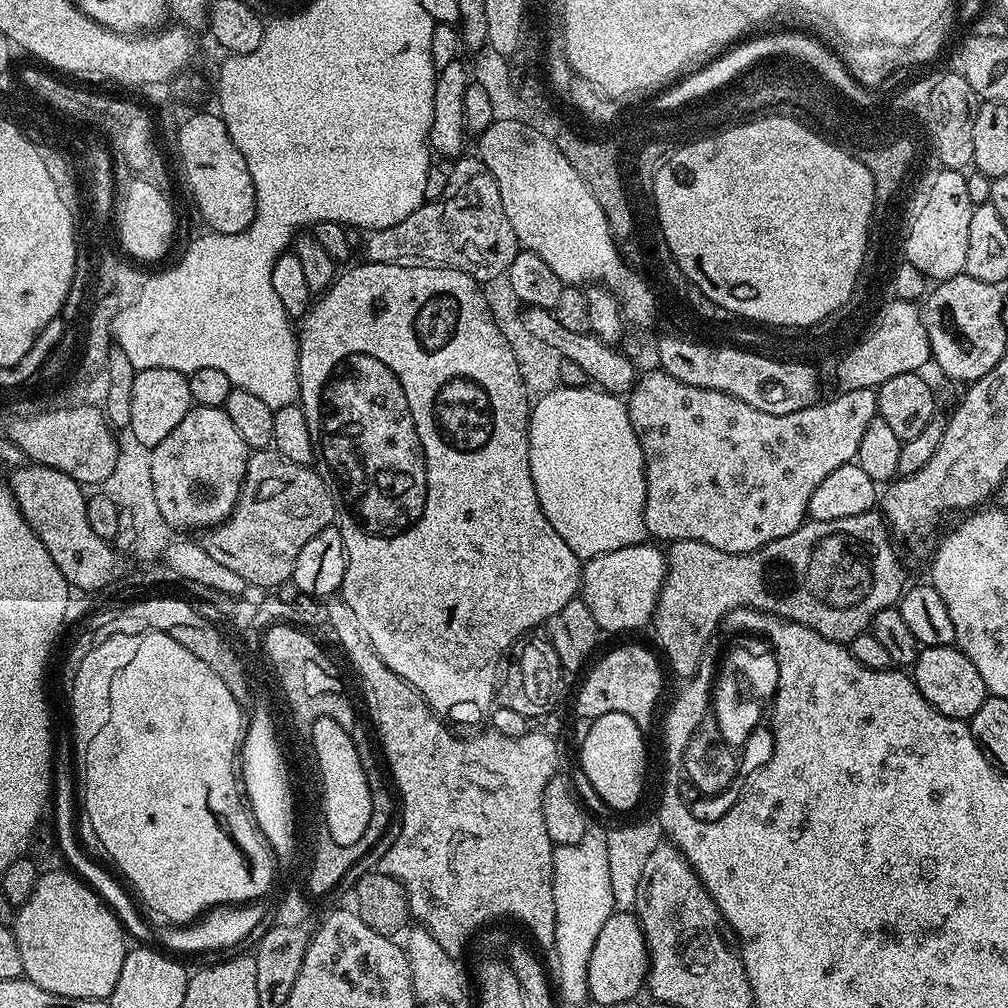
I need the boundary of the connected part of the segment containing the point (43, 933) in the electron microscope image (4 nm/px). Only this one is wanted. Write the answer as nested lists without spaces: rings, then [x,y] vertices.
[[[45,871],[38,878],[38,882],[34,886],[34,894],[30,894],[30,898],[26,898],[26,902],[16,910],[16,922],[14,931],[16,933],[16,941],[18,942],[18,950],[22,954],[22,966],[24,967],[24,976],[34,986],[38,986],[42,990],[46,990],[55,996],[65,996],[66,998],[78,998],[79,1000],[108,1000],[112,995],[114,986],[118,982],[118,974],[122,974],[122,962],[127,958],[130,948],[124,945],[126,941],[126,933],[120,919],[117,918],[115,912],[80,879],[79,876],[71,871],[64,872],[47,872]]]

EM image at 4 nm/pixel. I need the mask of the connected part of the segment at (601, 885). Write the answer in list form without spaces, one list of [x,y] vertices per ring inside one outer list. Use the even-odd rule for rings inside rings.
[[[589,834],[583,836],[577,844],[561,844],[552,849],[552,889],[554,890],[554,910],[556,911],[556,942],[554,953],[556,952],[556,976],[560,979],[560,992],[572,1004],[585,1003],[588,1000],[588,963],[590,954],[594,950],[594,942],[598,942],[598,934],[602,931],[602,926],[606,926],[606,918],[612,916],[614,911],[613,894],[612,894],[612,876],[611,866],[607,858],[607,846],[603,835],[595,836]]]

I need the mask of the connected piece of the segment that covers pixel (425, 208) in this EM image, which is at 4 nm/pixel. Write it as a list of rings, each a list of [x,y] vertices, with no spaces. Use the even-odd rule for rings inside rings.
[[[465,155],[457,159],[456,164],[447,173],[448,181],[442,196],[420,205],[414,214],[402,218],[394,226],[377,228],[364,244],[363,259],[370,264],[393,264],[394,266],[418,266],[419,268],[453,268],[473,276],[477,282],[483,282],[507,273],[510,262],[514,262],[518,245],[514,226],[510,226],[510,218],[506,218],[506,210],[502,210],[502,194],[498,190],[498,182],[494,174],[482,163],[479,155]]]

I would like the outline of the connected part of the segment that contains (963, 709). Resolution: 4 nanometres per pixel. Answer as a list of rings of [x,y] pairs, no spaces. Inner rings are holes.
[[[955,646],[921,647],[916,663],[911,665],[910,675],[922,698],[926,698],[926,702],[930,702],[934,710],[950,718],[971,721],[972,716],[978,714],[978,706],[982,706],[982,702],[990,695],[974,662],[970,662],[970,658],[966,658],[966,654]]]

